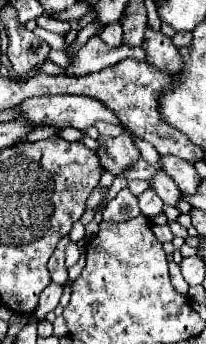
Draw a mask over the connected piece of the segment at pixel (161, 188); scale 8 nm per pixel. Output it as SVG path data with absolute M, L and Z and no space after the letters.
M158 172L158 174L154 176L152 188L154 188L156 194L162 198L162 202L168 204L168 206L176 206L178 200L182 198L182 192L176 188L176 182L174 182L168 174L164 174L164 172Z

